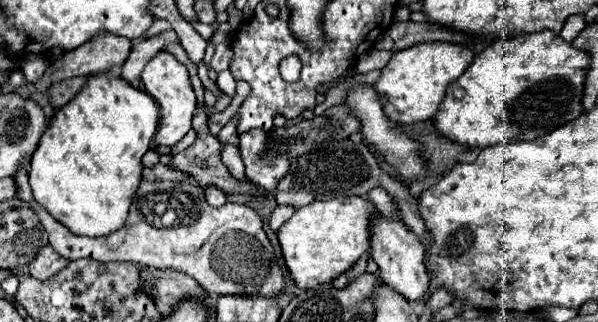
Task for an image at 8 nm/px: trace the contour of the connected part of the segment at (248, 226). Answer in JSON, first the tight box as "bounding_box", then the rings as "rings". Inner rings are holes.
{"bounding_box":[16,165,284,295],"rings":[[[26,165],[16,173],[16,197],[26,201],[32,211],[40,217],[42,227],[48,233],[50,245],[66,259],[90,257],[96,261],[132,261],[146,267],[158,269],[176,269],[194,277],[204,291],[212,295],[280,295],[284,289],[282,269],[276,261],[274,249],[262,229],[260,215],[248,205],[226,203],[222,207],[210,207],[196,183],[182,181],[140,181],[136,195],[132,199],[132,211],[128,211],[128,223],[114,231],[112,235],[102,237],[84,237],[72,235],[62,223],[52,219],[44,207],[40,207],[28,185]],[[158,205],[164,209],[172,207],[180,213],[180,223],[176,227],[160,227]]]}

